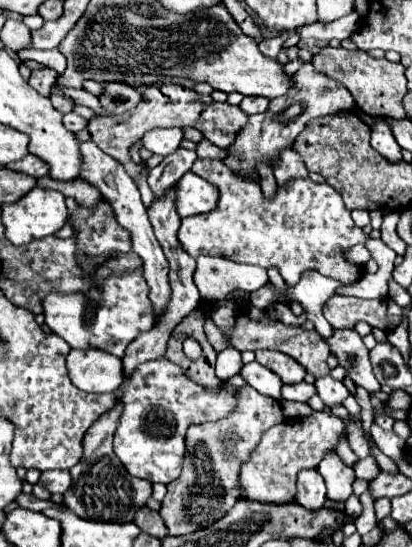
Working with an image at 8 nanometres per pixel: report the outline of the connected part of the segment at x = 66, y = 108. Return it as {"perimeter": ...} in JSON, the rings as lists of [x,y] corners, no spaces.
{"perimeter":[[[50,94],[50,100],[52,100],[52,104],[56,104],[56,108],[60,112],[70,112],[74,108],[74,100],[72,98],[66,98],[62,94]]]}

